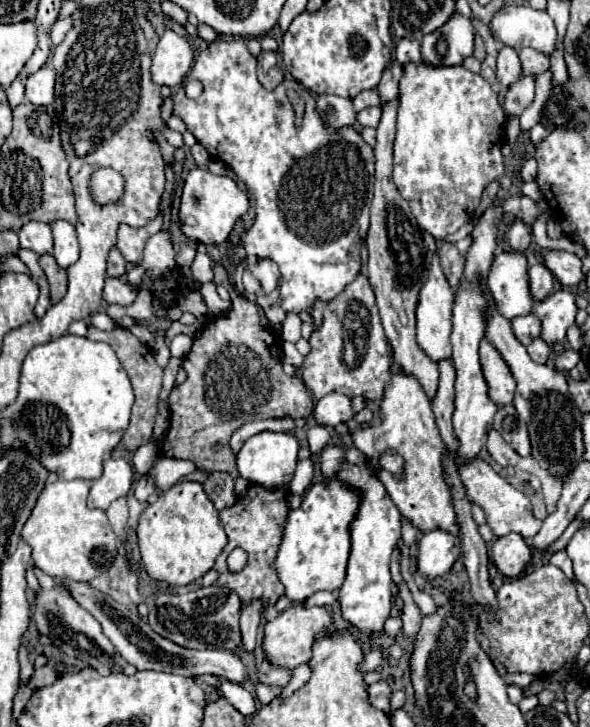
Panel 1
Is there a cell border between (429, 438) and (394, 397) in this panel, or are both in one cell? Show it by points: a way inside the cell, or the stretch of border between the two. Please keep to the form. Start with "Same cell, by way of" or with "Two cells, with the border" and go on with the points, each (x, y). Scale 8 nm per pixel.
Same cell, by way of (426, 436), (406, 404)

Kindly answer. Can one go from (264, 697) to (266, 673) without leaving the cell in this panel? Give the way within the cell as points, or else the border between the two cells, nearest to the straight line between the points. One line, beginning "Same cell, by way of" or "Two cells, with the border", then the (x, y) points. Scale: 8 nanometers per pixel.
Two cells, with the border (258, 682), (261, 682), (263, 685), (282, 688)

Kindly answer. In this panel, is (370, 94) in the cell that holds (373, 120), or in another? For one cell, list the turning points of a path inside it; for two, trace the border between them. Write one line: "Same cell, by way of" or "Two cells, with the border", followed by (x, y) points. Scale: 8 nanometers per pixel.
Two cells, with the border (356, 112), (362, 111), (363, 109), (369, 107), (380, 106)

